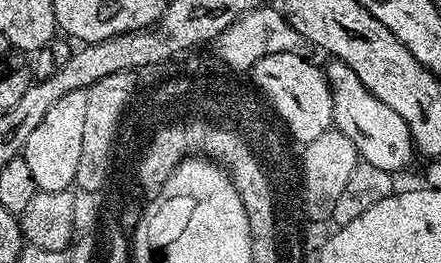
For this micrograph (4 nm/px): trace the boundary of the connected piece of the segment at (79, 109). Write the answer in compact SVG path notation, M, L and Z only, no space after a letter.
M87 91L64 93L48 113L44 121L32 129L24 145L21 159L28 161L32 181L39 191L69 191L75 186L76 168L79 167L80 149L83 148L83 124L87 112Z

